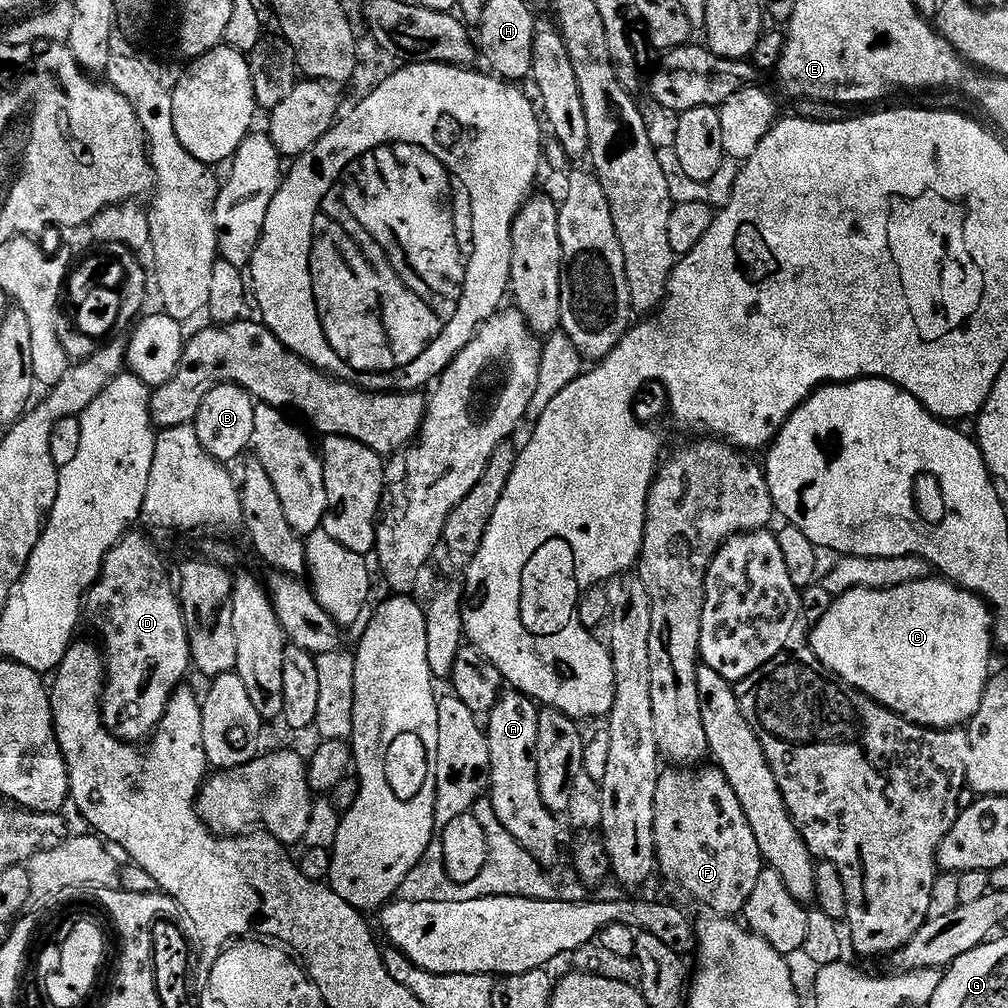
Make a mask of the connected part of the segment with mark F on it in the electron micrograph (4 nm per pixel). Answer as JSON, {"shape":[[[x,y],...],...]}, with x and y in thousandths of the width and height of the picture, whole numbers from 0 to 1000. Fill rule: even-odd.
{"shape":[[[667,760],[656,765],[655,775],[651,781],[649,788],[649,839],[651,840],[651,855],[653,865],[659,868],[659,873],[667,881],[672,881],[675,885],[680,885],[687,893],[691,893],[694,897],[699,897],[703,901],[703,906],[709,907],[714,911],[724,911],[724,903],[728,903],[731,907],[737,906],[740,895],[744,891],[748,879],[752,876],[754,866],[760,860],[760,854],[754,847],[752,839],[752,831],[748,831],[748,823],[744,819],[744,815],[740,812],[740,808],[736,804],[736,796],[732,796],[732,788],[728,788],[728,784],[724,780],[724,776],[720,772],[720,768],[713,760],[705,760],[706,762],[698,762],[699,760]]]}

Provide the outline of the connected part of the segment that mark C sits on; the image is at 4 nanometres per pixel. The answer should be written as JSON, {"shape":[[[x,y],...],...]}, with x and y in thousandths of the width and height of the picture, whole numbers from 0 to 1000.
{"shape":[[[916,573],[905,575],[901,579],[889,580],[886,583],[845,583],[841,587],[830,590],[817,612],[805,624],[804,642],[809,651],[827,669],[831,669],[843,681],[852,687],[858,687],[863,693],[869,694],[892,710],[898,710],[903,716],[913,718],[917,722],[947,722],[956,720],[964,713],[976,691],[976,683],[982,674],[980,662],[984,659],[984,643],[986,644],[986,611],[979,599],[967,587],[960,587],[951,579],[936,573]]]}

